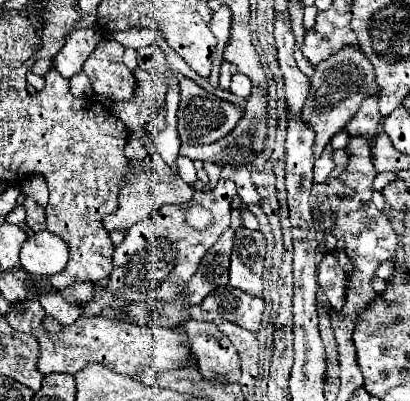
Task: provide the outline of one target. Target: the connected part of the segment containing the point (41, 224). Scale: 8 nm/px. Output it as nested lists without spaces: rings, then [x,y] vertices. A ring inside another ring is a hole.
[[[26,196],[23,206],[25,207],[27,216],[25,219],[26,225],[33,231],[43,230],[45,228],[45,211],[44,209],[38,209],[40,207],[36,202],[29,196]]]

